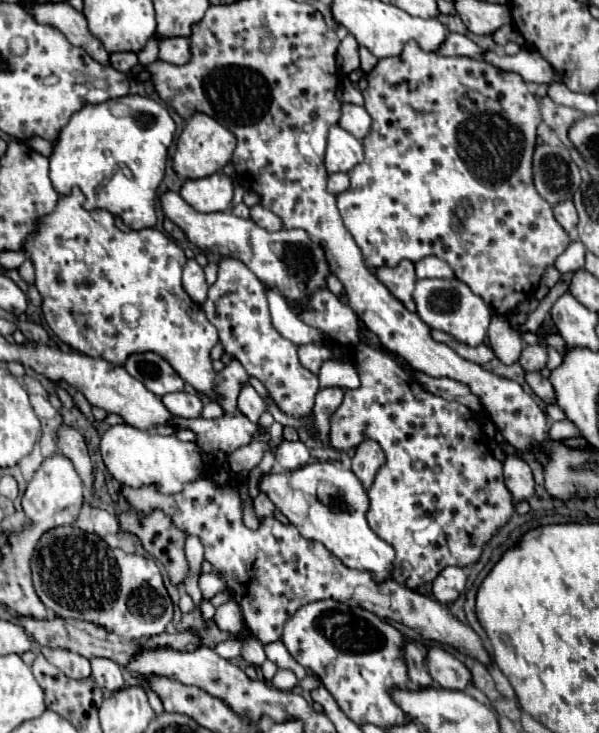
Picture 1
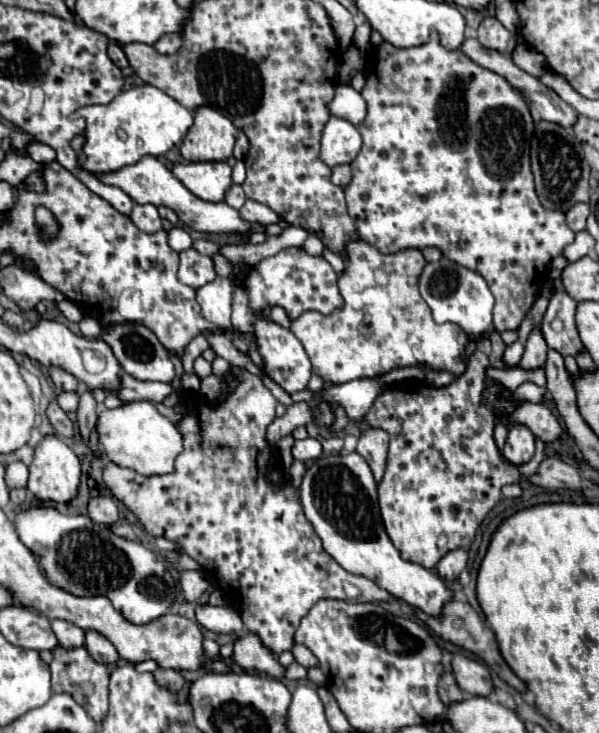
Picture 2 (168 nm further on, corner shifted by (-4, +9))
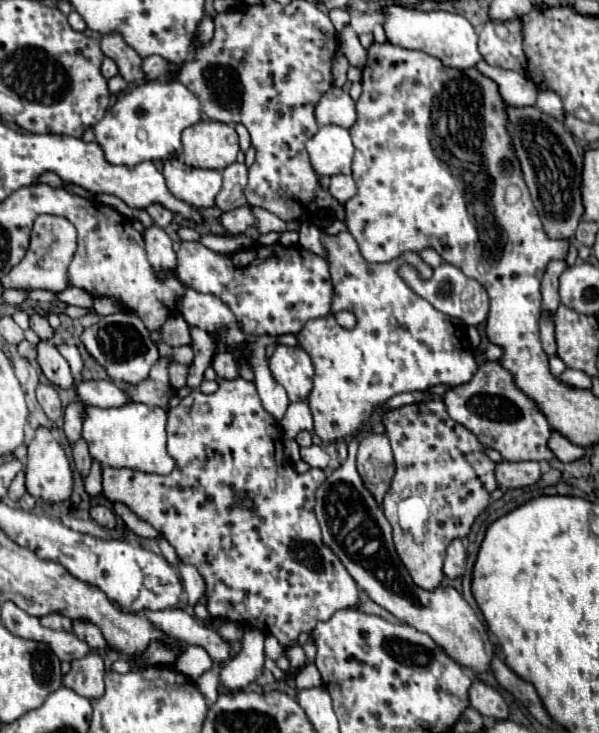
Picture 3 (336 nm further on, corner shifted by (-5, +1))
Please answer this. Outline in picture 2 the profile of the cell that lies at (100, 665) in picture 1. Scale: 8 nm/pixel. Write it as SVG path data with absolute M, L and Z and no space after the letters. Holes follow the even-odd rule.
M85 631L85 649L91 653L91 657L95 657L95 661L103 661L105 665L119 661L117 649L97 631Z

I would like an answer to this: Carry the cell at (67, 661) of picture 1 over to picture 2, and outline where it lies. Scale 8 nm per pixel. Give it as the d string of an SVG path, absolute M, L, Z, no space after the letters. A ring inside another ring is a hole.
M53 619L51 621L53 633L59 637L61 647L71 647L71 645L83 645L83 629L79 629L77 625L69 623L69 621L61 621L61 619Z

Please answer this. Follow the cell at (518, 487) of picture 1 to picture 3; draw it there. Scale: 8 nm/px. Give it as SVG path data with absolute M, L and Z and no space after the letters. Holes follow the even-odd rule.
M498 361L482 363L472 381L444 393L444 403L454 421L468 427L486 447L496 449L506 461L550 461L554 457L546 445L550 437L546 417L538 405L518 389L514 375Z

